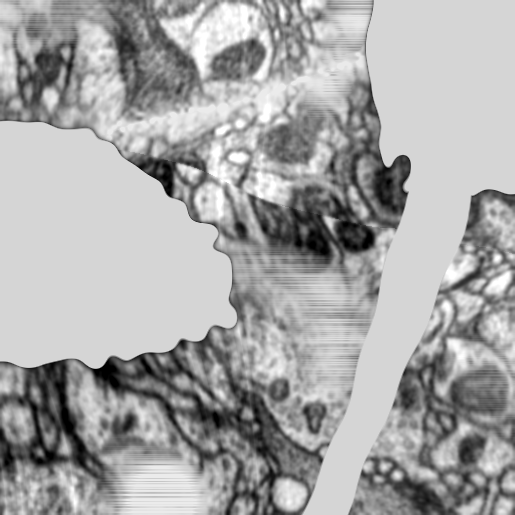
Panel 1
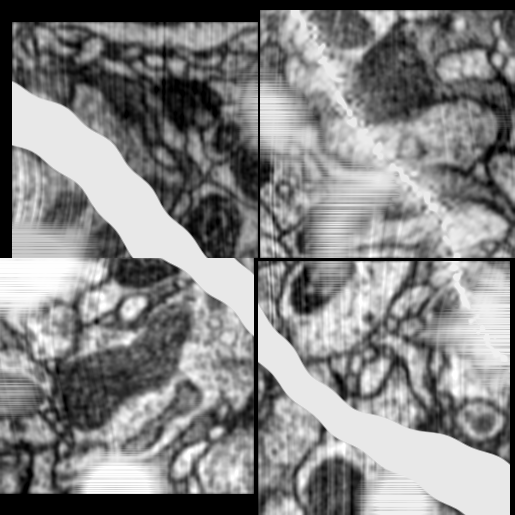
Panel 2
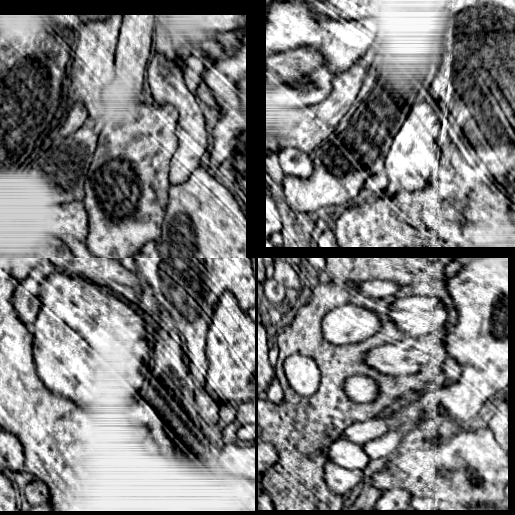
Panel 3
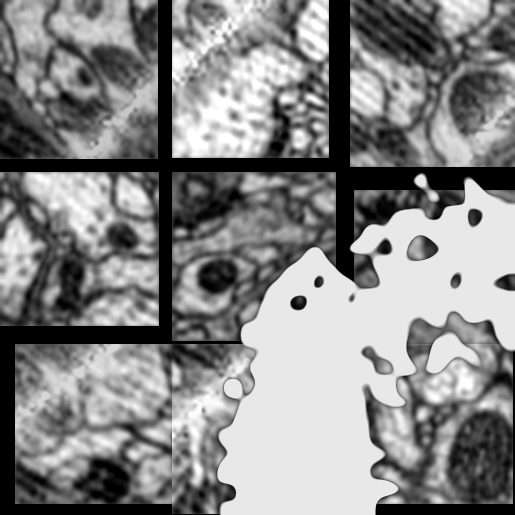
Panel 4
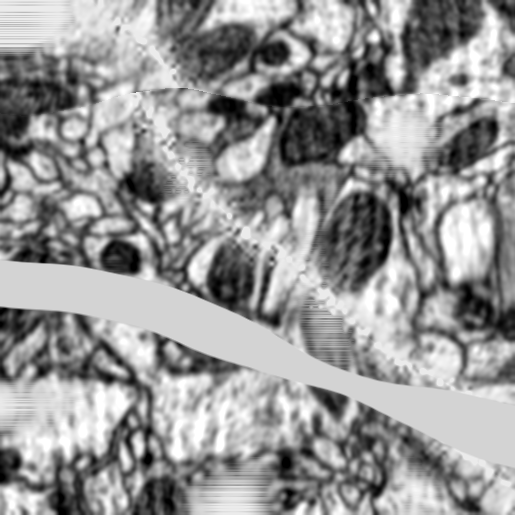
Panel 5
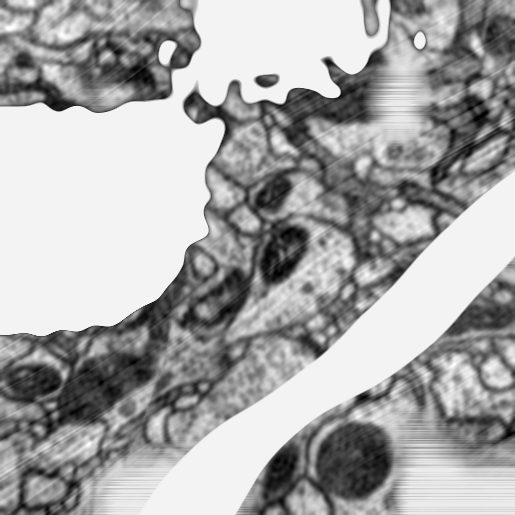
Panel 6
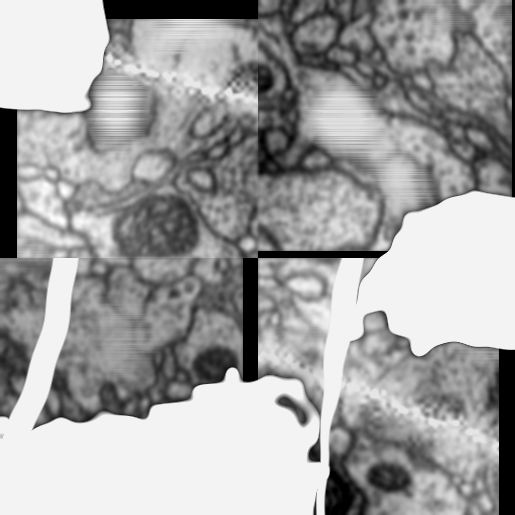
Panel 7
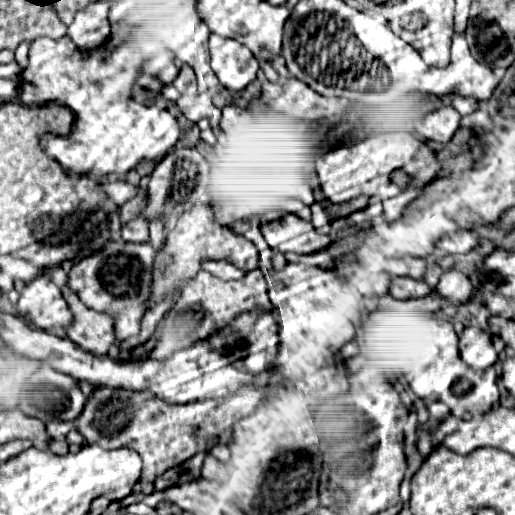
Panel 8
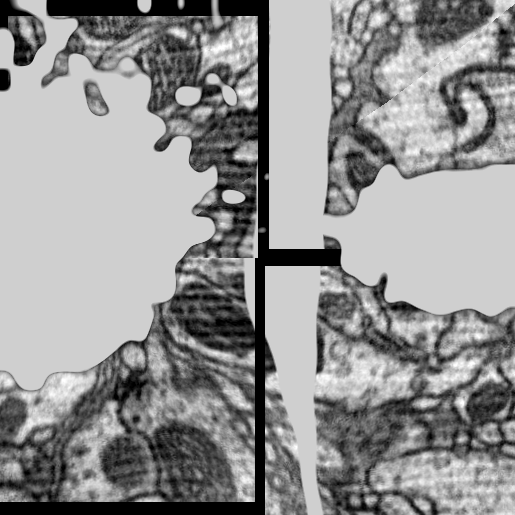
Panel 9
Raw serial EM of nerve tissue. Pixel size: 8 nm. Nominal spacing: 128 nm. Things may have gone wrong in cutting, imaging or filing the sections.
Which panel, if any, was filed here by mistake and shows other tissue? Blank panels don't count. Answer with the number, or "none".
3

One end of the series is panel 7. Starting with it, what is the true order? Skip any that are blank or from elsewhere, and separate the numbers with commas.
7, 1, 2, 6, 8, 9, 4, 5

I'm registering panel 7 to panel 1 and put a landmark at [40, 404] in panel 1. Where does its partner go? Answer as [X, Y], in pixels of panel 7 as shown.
[302, 134]

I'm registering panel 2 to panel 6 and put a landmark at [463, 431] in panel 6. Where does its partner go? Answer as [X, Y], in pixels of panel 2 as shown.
[462, 427]

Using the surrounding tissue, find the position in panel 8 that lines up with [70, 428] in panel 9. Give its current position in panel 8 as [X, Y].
[402, 406]

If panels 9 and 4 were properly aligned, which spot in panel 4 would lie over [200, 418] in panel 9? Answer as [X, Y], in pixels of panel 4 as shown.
[458, 407]

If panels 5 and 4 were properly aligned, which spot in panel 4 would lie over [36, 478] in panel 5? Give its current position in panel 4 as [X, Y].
[91, 249]

